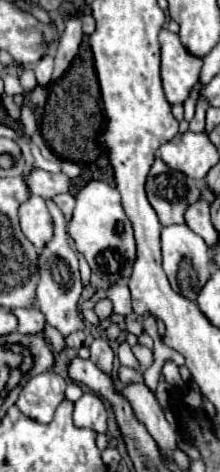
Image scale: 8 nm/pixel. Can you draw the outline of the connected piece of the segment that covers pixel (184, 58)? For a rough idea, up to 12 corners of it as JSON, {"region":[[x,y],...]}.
{"region":[[163,28],[161,80],[165,98],[183,104],[203,60],[179,34]]}

